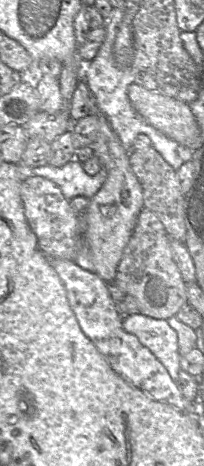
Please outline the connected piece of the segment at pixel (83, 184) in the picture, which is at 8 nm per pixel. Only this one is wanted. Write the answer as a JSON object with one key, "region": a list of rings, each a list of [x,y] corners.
{"region":[[[76,158],[62,167],[50,164],[32,168],[27,171],[29,175],[37,175],[54,182],[62,191],[67,200],[76,196],[84,196],[91,199],[102,187],[107,179],[105,168],[94,176],[88,175],[82,167],[82,163]]]}

